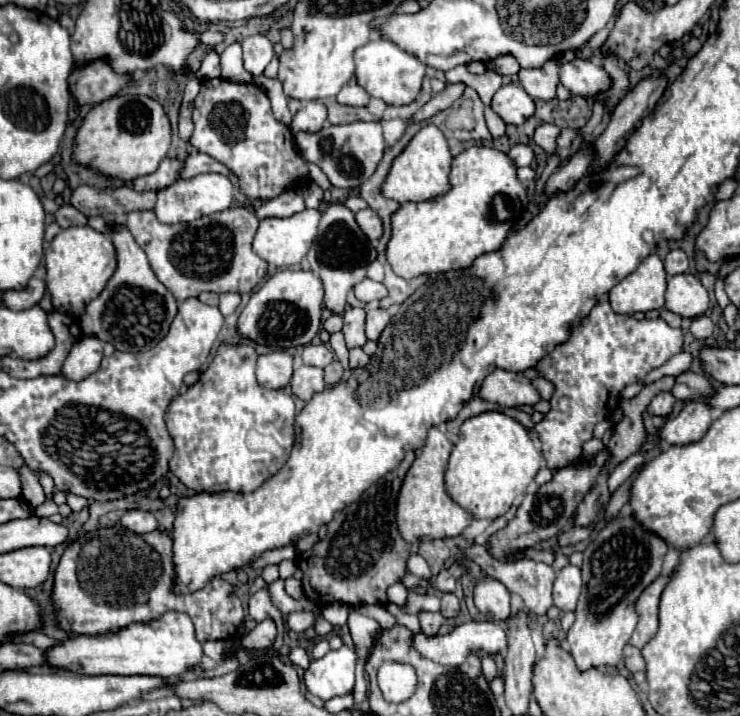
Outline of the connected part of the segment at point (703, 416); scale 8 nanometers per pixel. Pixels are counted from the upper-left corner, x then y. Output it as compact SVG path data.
M689 401L681 409L681 413L673 419L667 419L667 423L661 429L661 437L669 445L687 445L695 443L707 433L711 425L711 407L703 401Z

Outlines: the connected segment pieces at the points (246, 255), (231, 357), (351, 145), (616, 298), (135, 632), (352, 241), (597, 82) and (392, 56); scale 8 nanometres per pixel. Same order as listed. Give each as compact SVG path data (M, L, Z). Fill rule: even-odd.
M231 207L221 213L201 217L199 221L177 225L159 223L155 211L151 209L127 213L123 221L91 217L88 219L88 225L105 235L111 235L115 225L123 225L125 229L129 229L133 239L147 253L157 279L175 295L177 301L197 297L203 291L233 291L247 295L257 289L267 277L267 263L251 249L259 219L247 207Z
M249 343L219 347L211 365L201 373L199 381L179 393L165 413L167 429L175 441L175 453L169 471L189 489L201 493L251 493L271 479L287 461L295 441L295 403L283 391L265 389L255 381L257 353Z
M357 121L349 125L325 125L317 133L295 133L295 149L305 161L319 165L333 187L355 189L375 173L385 151L385 141L381 123Z
M649 255L631 275L611 287L609 303L621 315L661 309L665 303L665 279L663 261L657 255Z
M163 613L149 623L135 623L115 633L103 635L71 635L45 649L47 661L55 669L77 675L159 675L165 679L181 677L189 667L197 667L203 659L201 643L195 639L195 629L187 613Z
M343 203L329 205L321 223L319 223L319 235L315 243L309 249L307 261L311 265L311 271L319 275L323 289L325 289L325 307L331 313L343 315L347 309L347 293L365 279L365 267L369 263L369 239L365 239L363 231L355 223L355 213L347 209Z
M573 59L561 67L561 83L581 97L597 97L611 87L611 77L603 67L593 65L589 59Z
M377 39L377 41L369 41L367 45L359 47L355 51L355 77L357 83L367 89L367 93L371 97L383 99L387 105L407 105L411 101L415 101L415 97L419 95L421 89L421 81L425 77L425 65L409 55L407 51L399 49L395 43L387 41L387 39Z

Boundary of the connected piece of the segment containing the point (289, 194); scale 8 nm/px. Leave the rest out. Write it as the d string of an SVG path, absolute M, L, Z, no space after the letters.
M289 189L279 197L265 201L263 205L257 205L255 213L259 219L267 219L267 217L291 217L303 209L305 209L305 201L301 197L301 191Z

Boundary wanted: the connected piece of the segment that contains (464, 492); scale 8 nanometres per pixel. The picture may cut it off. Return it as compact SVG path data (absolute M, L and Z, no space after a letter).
M487 411L461 425L459 441L453 445L447 463L445 489L471 517L497 519L507 513L517 495L525 493L541 467L541 459L541 451L529 439L529 431L521 423L499 411Z

